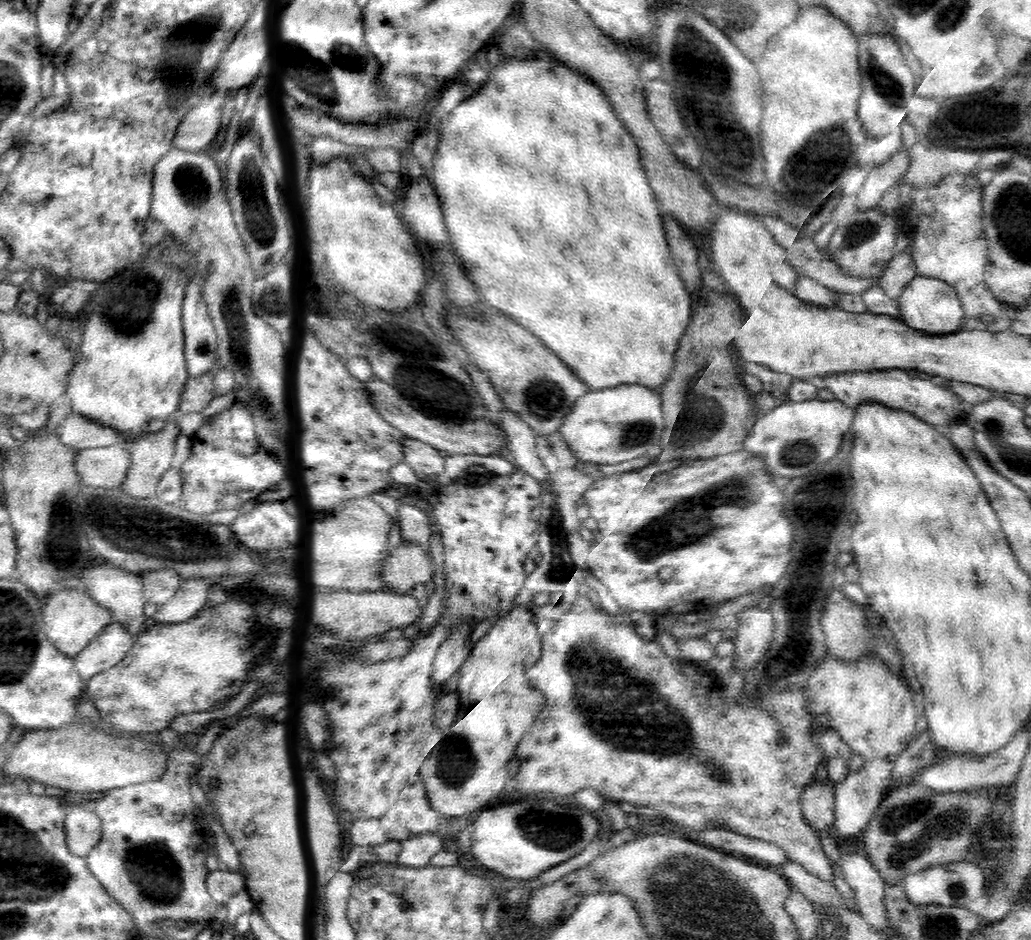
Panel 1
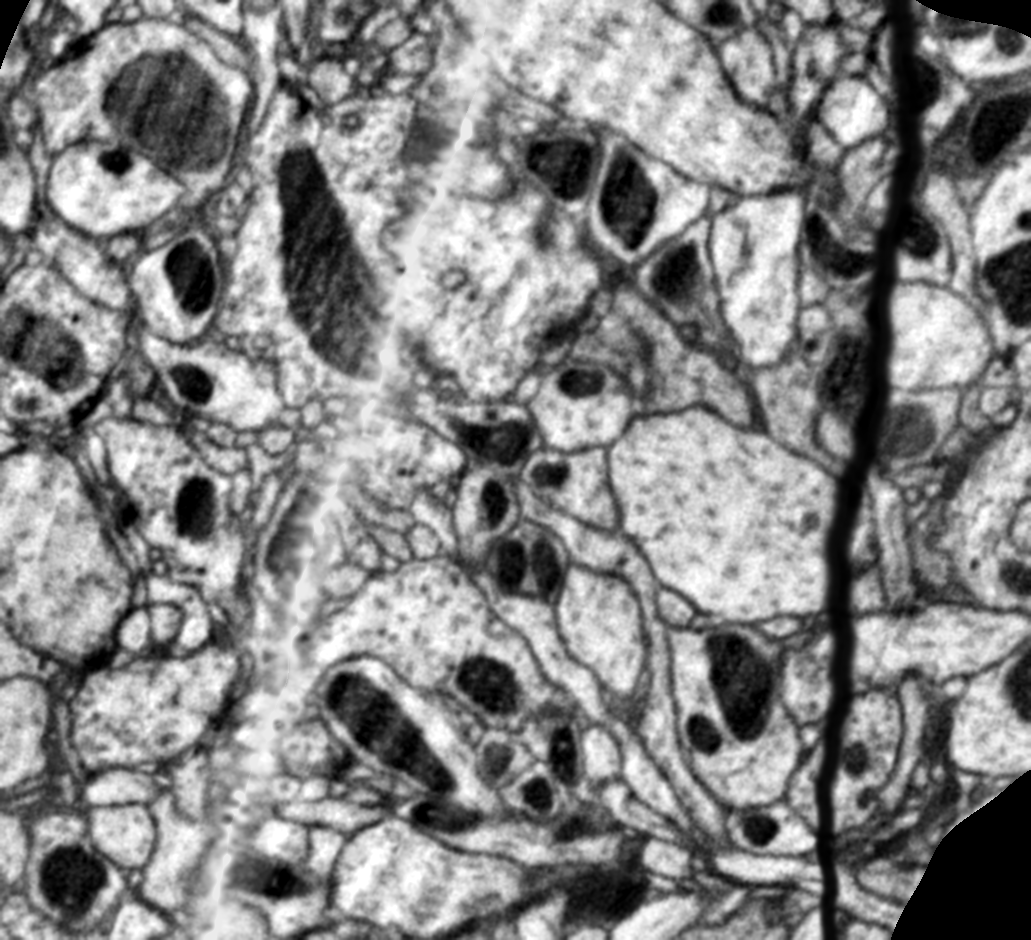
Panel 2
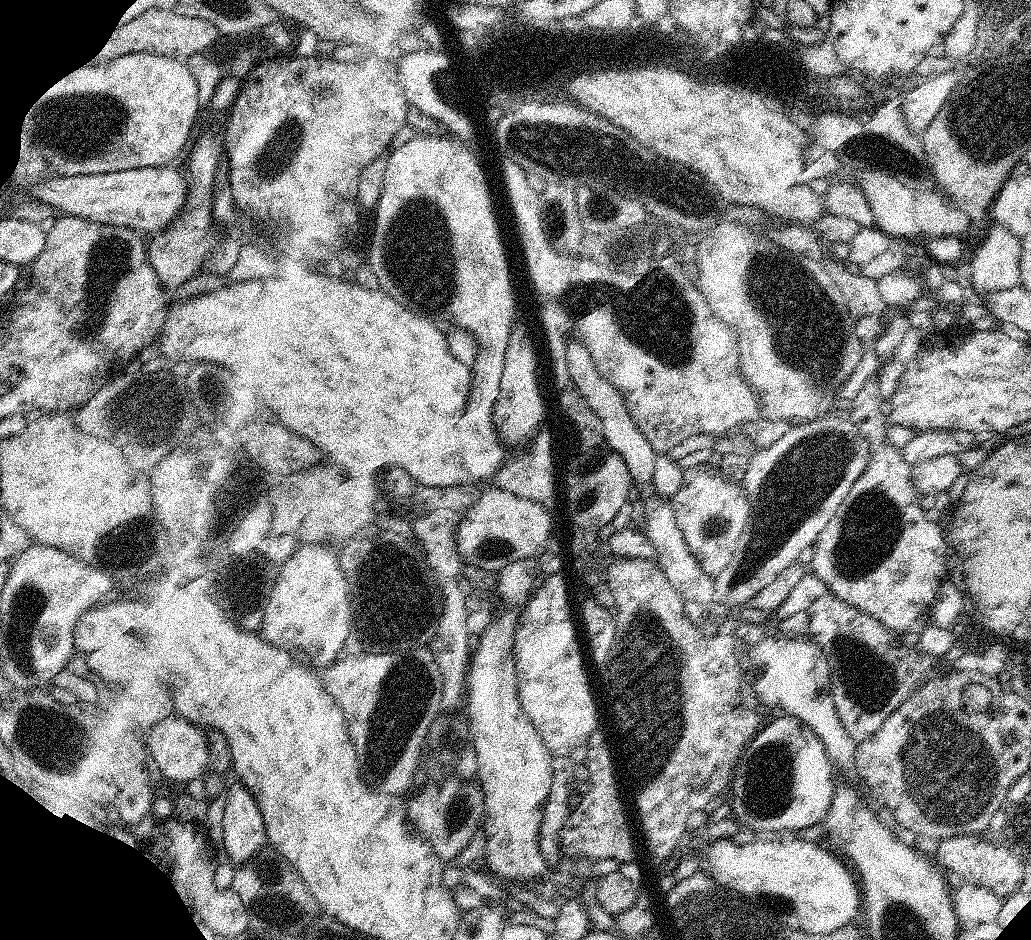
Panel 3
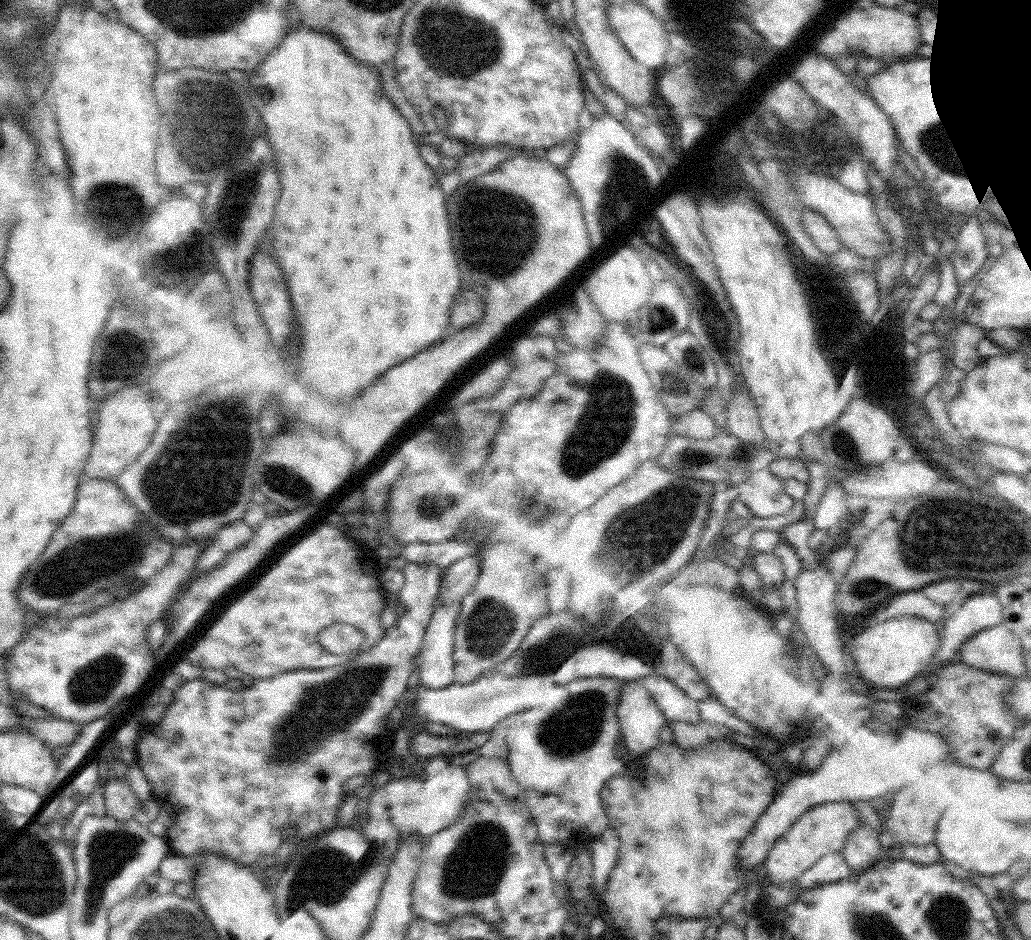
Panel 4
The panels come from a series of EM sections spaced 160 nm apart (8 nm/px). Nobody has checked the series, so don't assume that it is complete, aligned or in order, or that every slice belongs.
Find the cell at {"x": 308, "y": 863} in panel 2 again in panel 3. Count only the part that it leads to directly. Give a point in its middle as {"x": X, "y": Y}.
{"x": 848, "y": 199}

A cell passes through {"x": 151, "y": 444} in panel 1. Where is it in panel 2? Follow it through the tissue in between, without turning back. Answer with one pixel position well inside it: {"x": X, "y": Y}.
{"x": 335, "y": 812}

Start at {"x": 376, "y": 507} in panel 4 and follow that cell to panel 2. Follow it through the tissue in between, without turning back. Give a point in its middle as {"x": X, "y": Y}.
{"x": 574, "y": 484}

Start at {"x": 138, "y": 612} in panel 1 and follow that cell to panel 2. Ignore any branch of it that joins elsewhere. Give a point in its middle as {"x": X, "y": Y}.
{"x": 180, "y": 842}

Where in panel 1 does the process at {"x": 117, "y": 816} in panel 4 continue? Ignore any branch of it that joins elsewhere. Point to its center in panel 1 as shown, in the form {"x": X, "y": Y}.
{"x": 816, "y": 804}

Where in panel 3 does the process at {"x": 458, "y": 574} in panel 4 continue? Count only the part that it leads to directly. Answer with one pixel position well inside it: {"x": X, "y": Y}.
{"x": 667, "y": 478}

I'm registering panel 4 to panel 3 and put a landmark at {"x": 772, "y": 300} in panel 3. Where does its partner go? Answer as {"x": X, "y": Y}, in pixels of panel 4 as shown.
{"x": 671, "y": 494}

